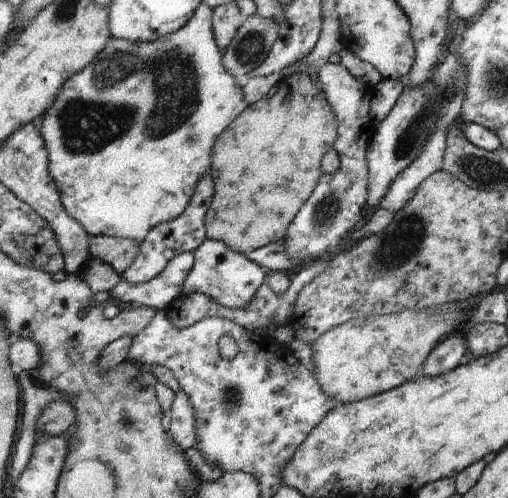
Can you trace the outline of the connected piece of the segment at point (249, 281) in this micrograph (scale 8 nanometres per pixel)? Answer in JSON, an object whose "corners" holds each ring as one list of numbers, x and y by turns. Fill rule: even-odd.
{"corners":[[204,239,193,254,192,271,186,276,182,295,202,293,228,309,244,309,252,301,268,274,264,267,246,259,246,254,235,252,220,240]]}

